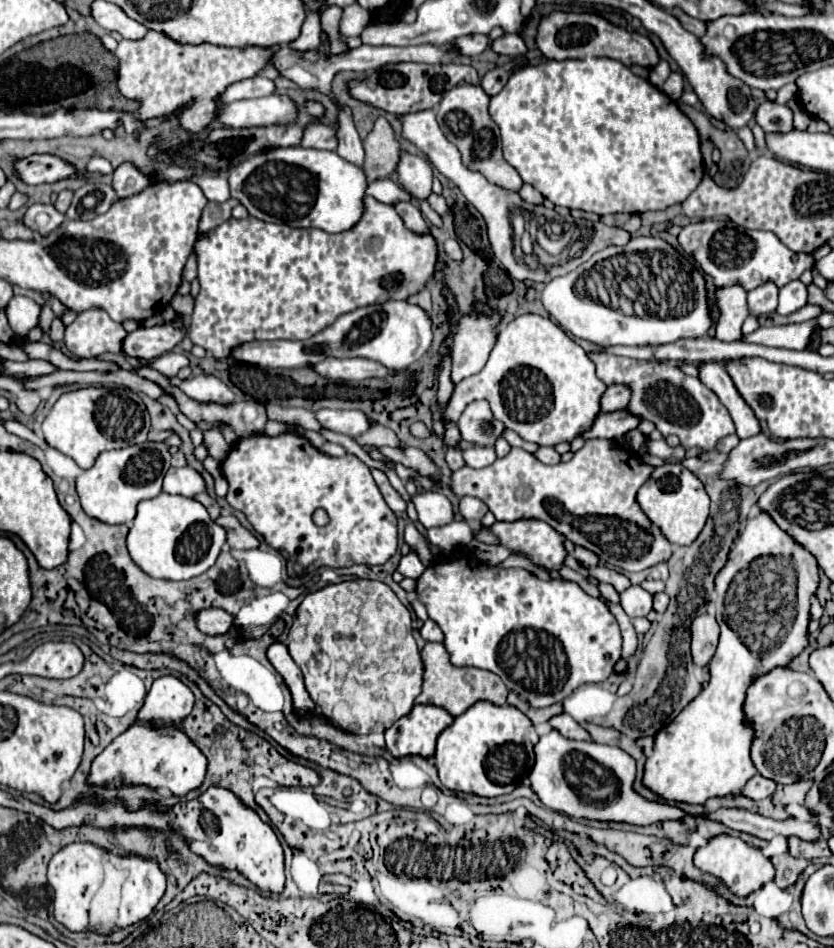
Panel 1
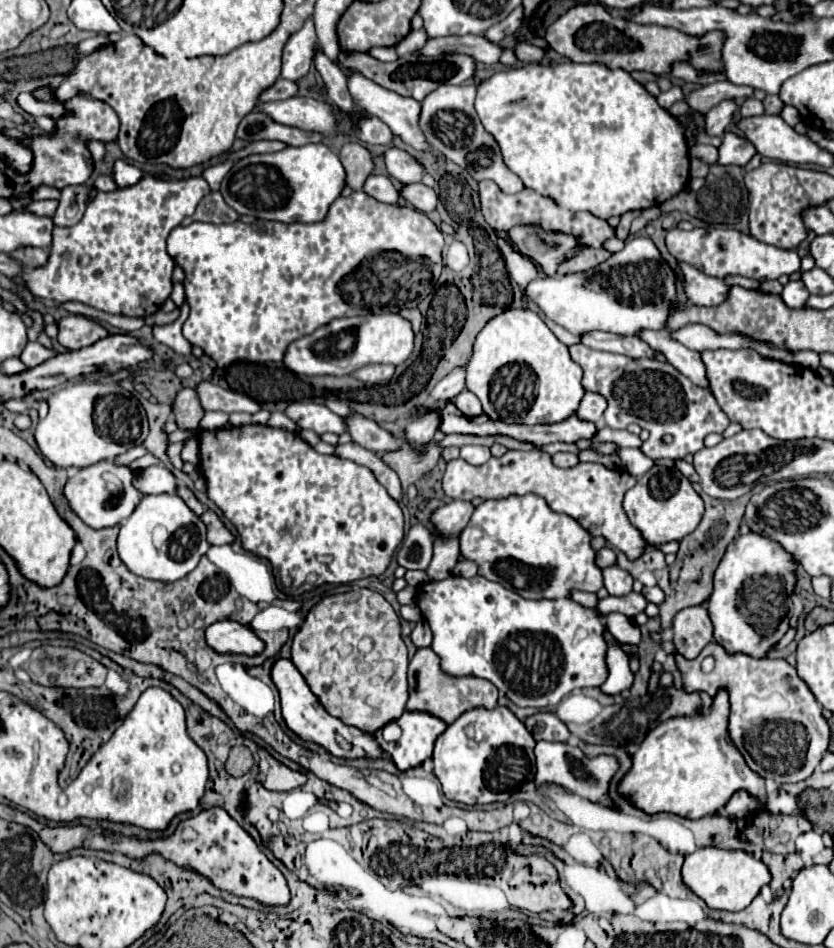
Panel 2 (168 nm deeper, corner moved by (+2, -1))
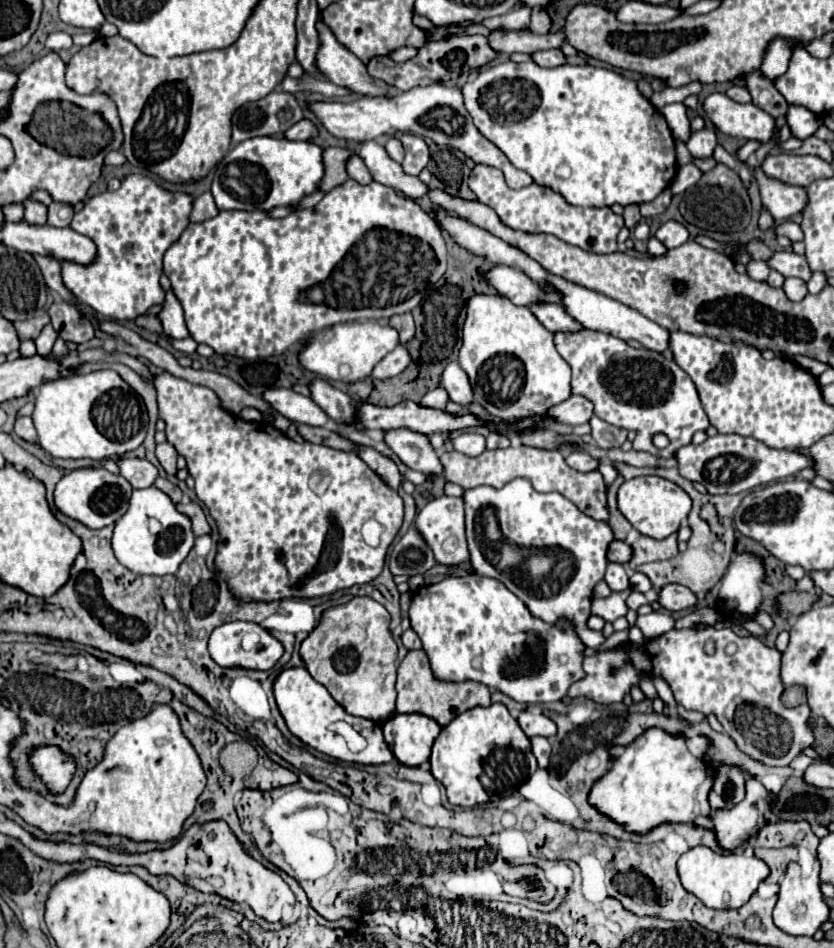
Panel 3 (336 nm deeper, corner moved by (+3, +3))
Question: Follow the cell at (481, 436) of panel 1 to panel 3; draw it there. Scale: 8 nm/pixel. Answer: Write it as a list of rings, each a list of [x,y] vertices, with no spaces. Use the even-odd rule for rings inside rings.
[[[450,362],[442,374],[442,386],[448,390],[448,396],[452,402],[460,406],[470,406],[474,402],[472,386],[468,382],[468,376],[460,368],[458,362]]]

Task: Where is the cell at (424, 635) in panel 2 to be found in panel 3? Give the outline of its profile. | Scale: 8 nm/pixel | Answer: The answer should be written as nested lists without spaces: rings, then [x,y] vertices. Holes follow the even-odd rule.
[[[408,628],[408,630],[402,634],[402,642],[404,642],[404,646],[406,646],[408,650],[414,650],[414,648],[422,648],[422,642],[420,642],[418,634],[416,634],[412,628]]]

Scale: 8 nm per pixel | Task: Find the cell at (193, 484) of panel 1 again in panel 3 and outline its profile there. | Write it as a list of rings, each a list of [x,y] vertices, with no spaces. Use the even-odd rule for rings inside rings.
[[[124,458],[118,462],[120,474],[132,484],[132,488],[150,488],[158,478],[158,468],[142,458]]]

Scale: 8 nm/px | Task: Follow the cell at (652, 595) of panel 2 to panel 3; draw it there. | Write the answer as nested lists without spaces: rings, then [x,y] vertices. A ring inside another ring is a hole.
[[[634,572],[634,574],[630,576],[630,582],[632,582],[632,588],[634,588],[636,592],[648,592],[648,590],[652,588],[650,578],[644,576],[644,574],[640,574],[640,572]]]

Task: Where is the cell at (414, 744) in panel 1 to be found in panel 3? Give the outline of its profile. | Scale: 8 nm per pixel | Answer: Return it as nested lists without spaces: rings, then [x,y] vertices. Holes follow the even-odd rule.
[[[394,714],[382,724],[384,740],[398,762],[420,766],[430,758],[432,742],[442,726],[424,714]]]

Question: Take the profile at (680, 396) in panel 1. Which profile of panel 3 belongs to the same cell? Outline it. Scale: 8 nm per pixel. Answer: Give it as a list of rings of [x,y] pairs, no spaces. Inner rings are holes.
[[[582,330],[578,334],[554,334],[556,350],[558,354],[570,364],[572,368],[572,394],[586,396],[588,400],[594,402],[594,414],[602,418],[608,424],[626,428],[626,430],[636,430],[638,436],[634,440],[634,450],[644,450],[660,458],[672,458],[680,446],[688,446],[692,442],[694,432],[706,430],[710,426],[708,414],[700,402],[700,396],[696,392],[696,386],[692,378],[668,356],[656,354],[646,348],[630,348],[624,340],[614,338],[604,332],[594,332],[594,330]],[[656,432],[664,432],[670,438],[670,446],[664,450],[658,450],[650,438]]]

